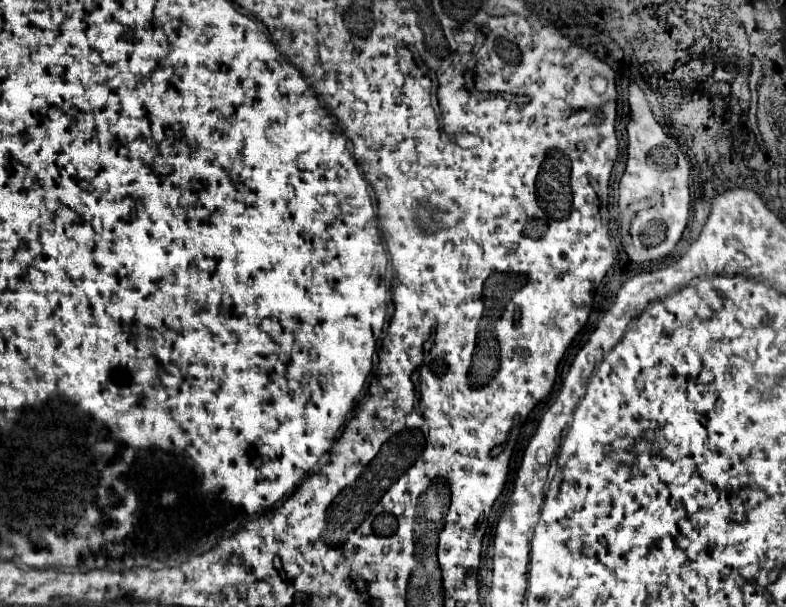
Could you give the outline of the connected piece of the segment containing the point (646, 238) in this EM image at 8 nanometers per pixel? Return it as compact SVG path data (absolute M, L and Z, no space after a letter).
M630 85L630 109L632 119L627 123L628 158L626 171L620 179L618 197L618 229L626 255L634 263L646 263L670 255L682 237L690 217L690 161L676 139L668 135L654 119L648 99L638 85Z

